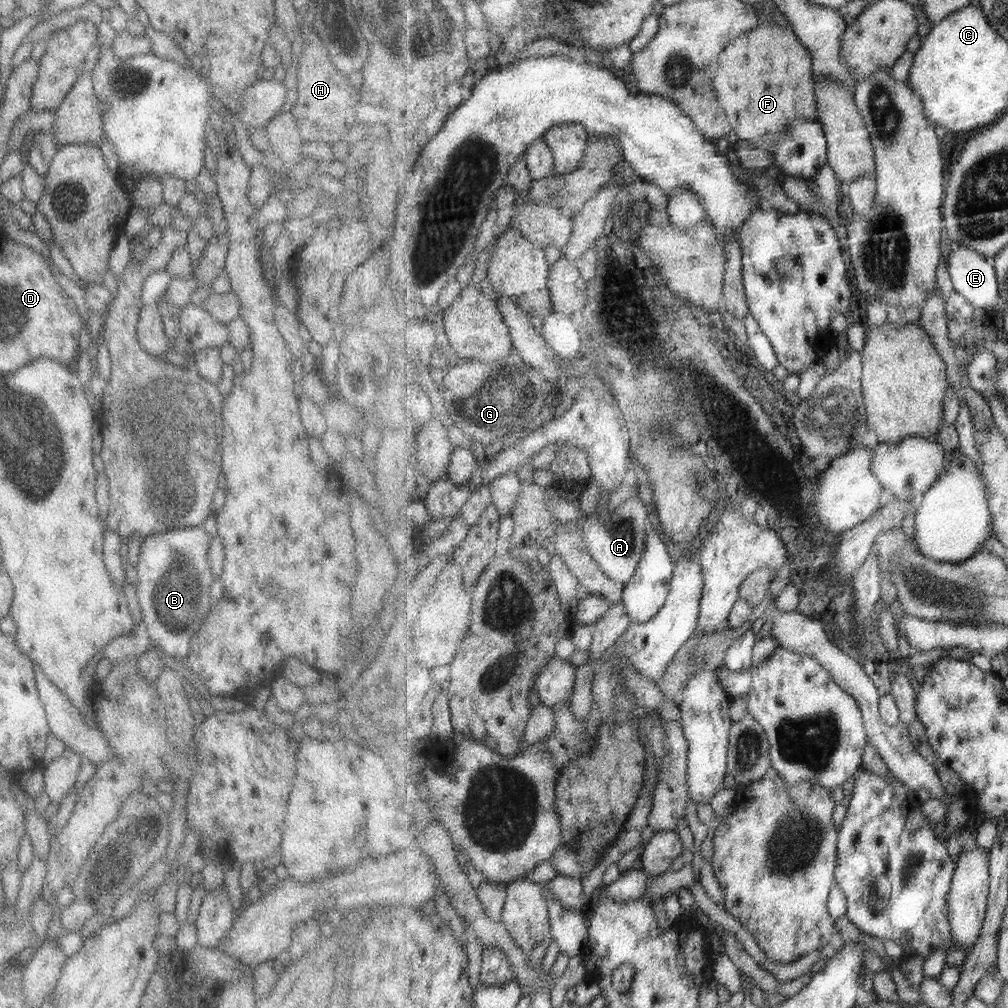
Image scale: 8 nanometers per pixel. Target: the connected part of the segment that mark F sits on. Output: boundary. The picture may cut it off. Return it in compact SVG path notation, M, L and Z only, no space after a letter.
M768 16L766 23L760 23L755 30L736 38L723 49L721 56L717 58L717 72L713 83L719 104L727 114L738 139L749 142L752 148L767 150L771 154L778 146L782 132L793 119L818 119L814 77L811 51L799 40L791 26L782 26L781 22L770 20Z

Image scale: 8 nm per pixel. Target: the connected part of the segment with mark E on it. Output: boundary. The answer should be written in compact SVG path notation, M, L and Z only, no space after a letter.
M952 246L947 270L953 290L973 306L998 309L1002 305L1000 284L994 263L969 246Z

